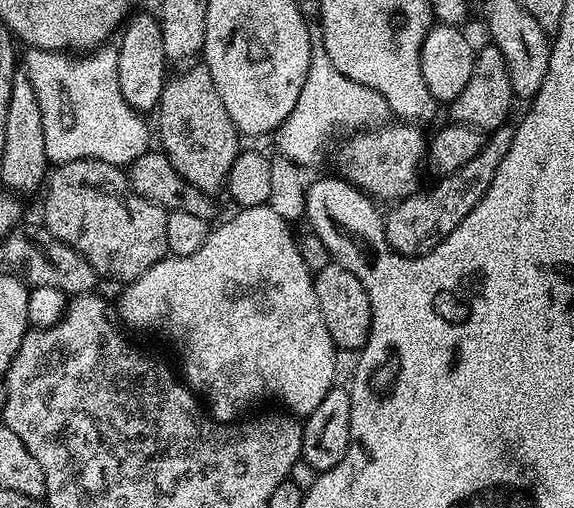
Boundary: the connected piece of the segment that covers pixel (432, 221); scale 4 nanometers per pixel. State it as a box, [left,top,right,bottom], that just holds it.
[384,125,514,257]

